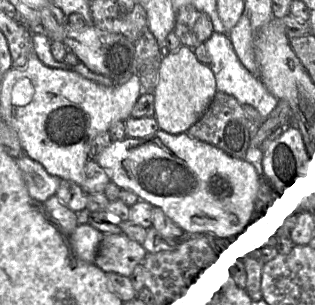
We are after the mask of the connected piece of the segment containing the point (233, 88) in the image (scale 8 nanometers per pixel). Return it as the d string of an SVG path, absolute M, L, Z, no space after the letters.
M214 32L204 45L211 57L210 67L215 76L217 91L234 96L242 105L255 107L266 120L280 100L269 92L257 74L251 73L242 65L228 35Z

